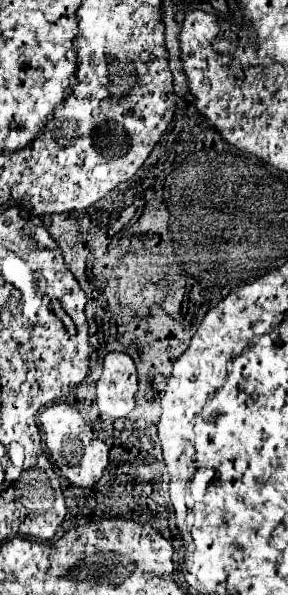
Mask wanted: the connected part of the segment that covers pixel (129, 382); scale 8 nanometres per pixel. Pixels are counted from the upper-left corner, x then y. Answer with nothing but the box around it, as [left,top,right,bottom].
[95,352,137,418]

